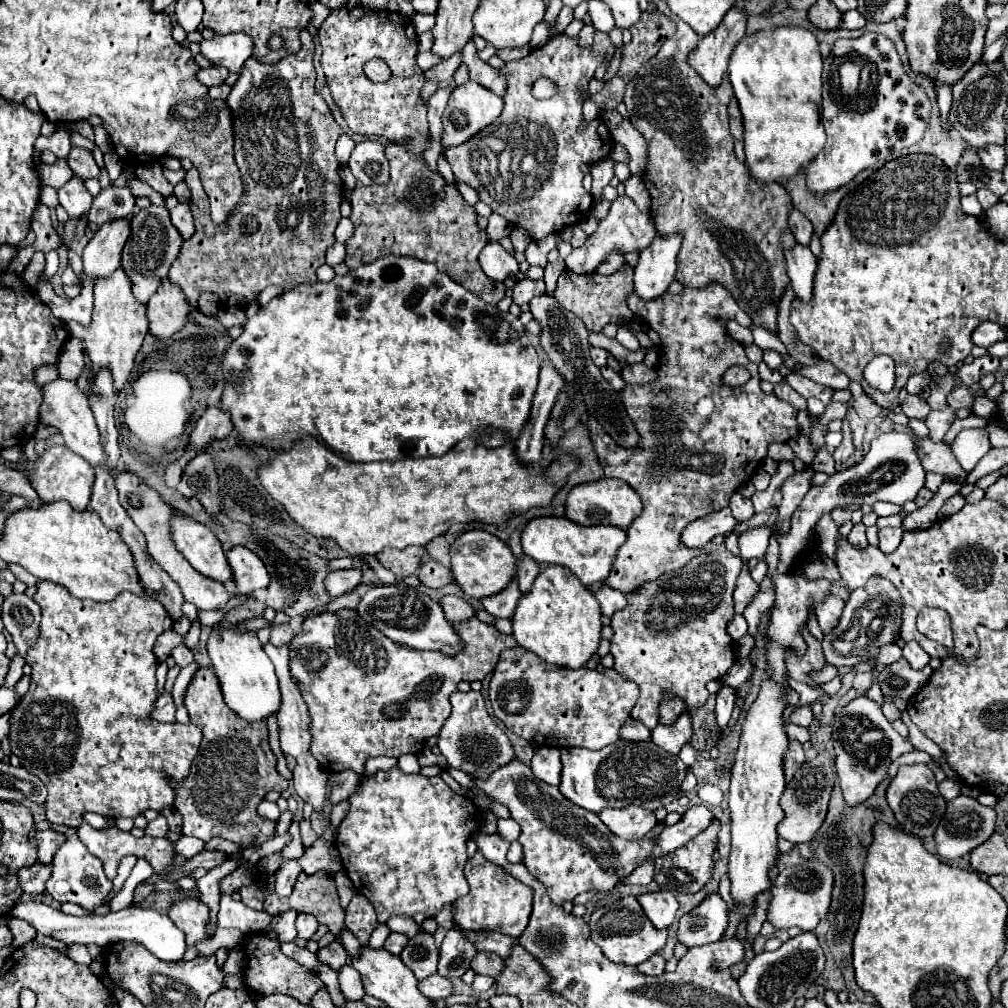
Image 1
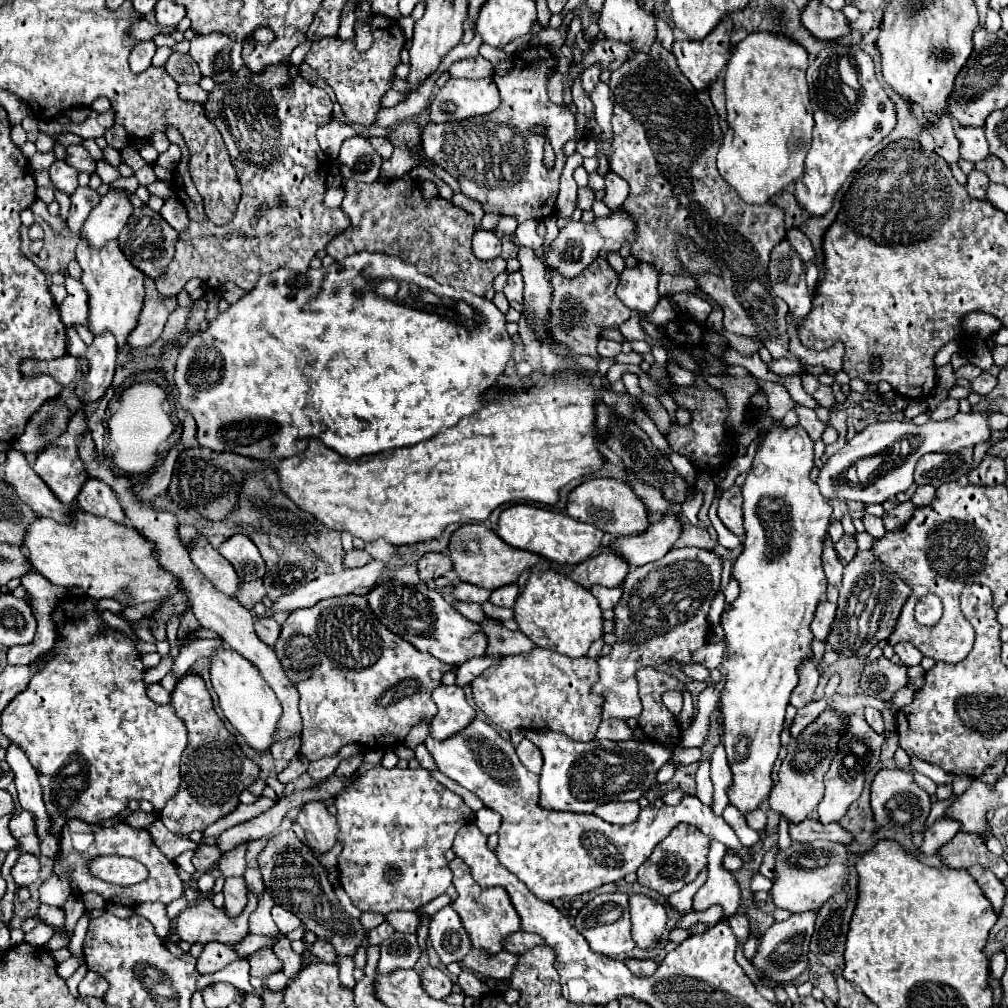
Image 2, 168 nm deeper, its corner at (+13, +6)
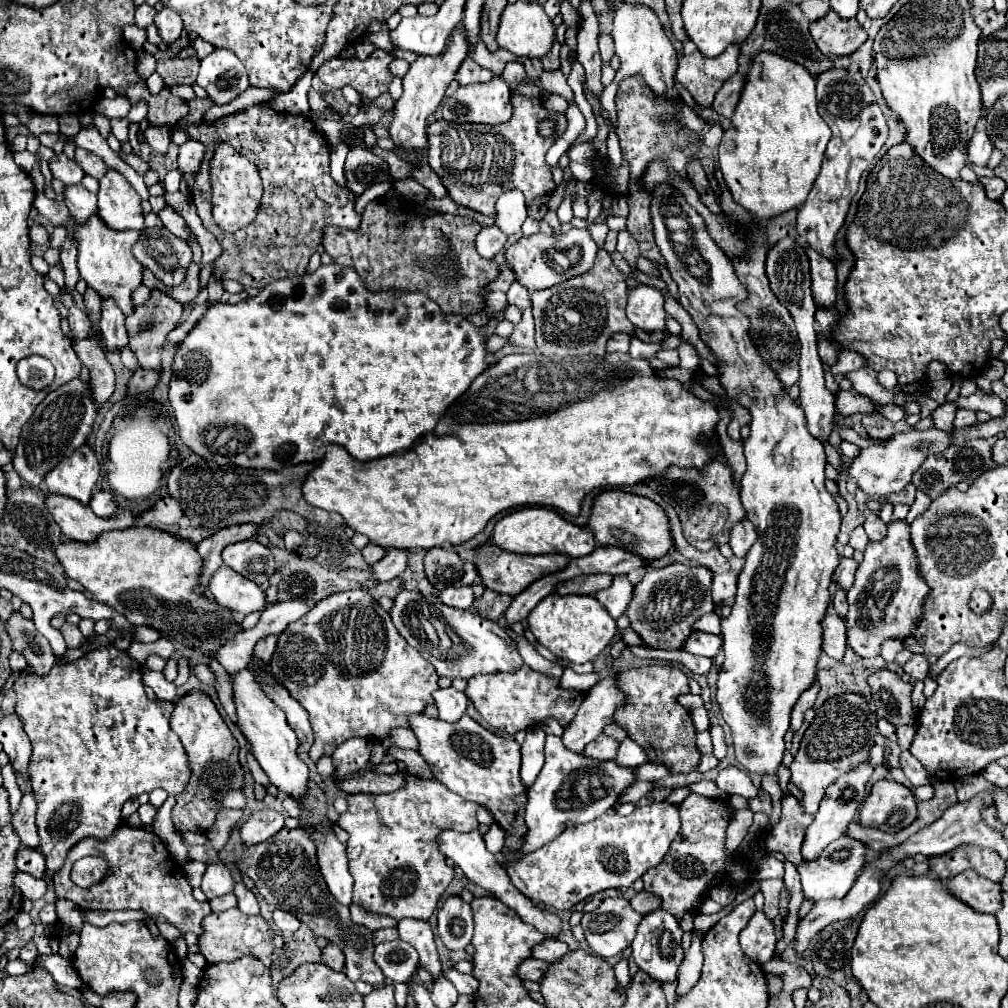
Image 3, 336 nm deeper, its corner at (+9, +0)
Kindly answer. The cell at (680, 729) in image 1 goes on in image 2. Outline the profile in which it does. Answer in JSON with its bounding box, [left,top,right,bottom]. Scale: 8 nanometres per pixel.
[662,690,683,716]

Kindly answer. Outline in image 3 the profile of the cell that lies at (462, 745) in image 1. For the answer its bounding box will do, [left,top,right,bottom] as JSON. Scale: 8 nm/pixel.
[434,688,468,722]

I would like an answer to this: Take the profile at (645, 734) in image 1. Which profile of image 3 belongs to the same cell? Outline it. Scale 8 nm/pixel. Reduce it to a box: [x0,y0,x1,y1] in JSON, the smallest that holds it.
[584,734,620,760]

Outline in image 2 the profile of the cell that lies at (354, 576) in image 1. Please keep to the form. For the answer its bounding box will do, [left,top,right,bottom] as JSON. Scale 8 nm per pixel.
[344,550,372,568]

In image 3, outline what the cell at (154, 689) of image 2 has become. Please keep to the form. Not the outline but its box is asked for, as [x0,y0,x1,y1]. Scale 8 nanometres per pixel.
[142,668,176,700]

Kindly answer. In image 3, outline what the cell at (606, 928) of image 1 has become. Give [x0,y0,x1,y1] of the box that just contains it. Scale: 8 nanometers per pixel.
[582,898,642,958]

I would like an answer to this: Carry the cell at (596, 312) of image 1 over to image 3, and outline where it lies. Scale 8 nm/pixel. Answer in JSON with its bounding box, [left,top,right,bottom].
[532,248,636,358]

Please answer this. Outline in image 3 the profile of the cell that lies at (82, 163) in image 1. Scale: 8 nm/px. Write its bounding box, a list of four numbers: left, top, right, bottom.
[74,148,106,178]

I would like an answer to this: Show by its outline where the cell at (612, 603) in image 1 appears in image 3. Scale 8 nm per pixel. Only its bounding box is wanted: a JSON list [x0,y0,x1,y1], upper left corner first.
[596,576,632,618]

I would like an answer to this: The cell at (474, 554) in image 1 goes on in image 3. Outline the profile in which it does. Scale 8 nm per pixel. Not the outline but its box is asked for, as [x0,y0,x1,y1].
[476,544,570,596]

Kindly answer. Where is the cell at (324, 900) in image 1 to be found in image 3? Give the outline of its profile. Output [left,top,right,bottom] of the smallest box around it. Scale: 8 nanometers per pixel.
[218,828,384,984]

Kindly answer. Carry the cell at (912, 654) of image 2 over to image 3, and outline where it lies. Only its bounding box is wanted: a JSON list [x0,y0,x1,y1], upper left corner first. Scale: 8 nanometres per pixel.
[902,654,930,680]

